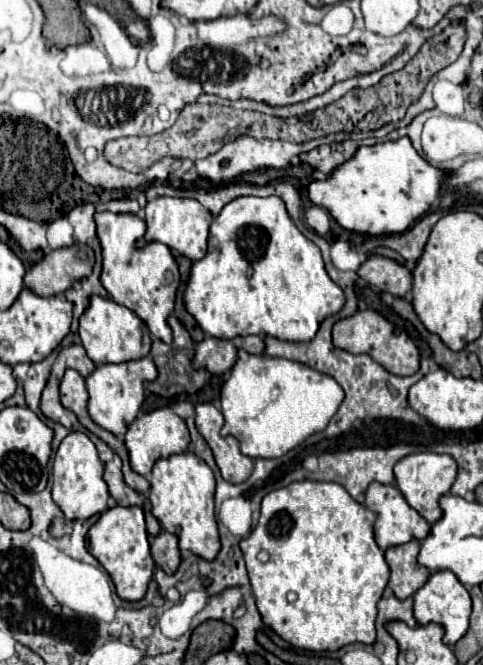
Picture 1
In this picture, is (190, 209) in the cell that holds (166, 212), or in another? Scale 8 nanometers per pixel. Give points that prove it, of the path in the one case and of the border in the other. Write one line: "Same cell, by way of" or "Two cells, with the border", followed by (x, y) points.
Same cell, by way of (178, 208)

